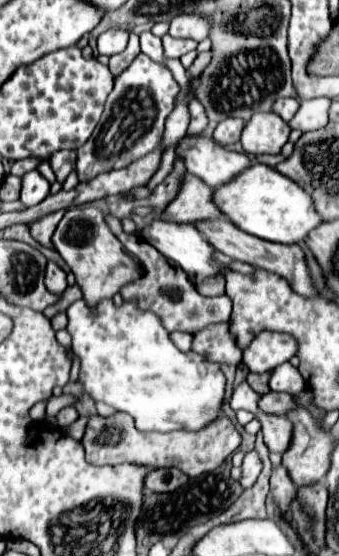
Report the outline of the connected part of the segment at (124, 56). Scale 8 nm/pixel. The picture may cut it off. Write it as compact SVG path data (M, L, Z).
M130 33L130 41L128 41L128 47L122 51L122 53L118 53L118 55L114 55L114 57L110 57L110 63L108 63L108 69L110 69L110 73L112 75L120 75L132 61L134 61L134 57L140 53L140 45L138 45L138 35L136 33Z

